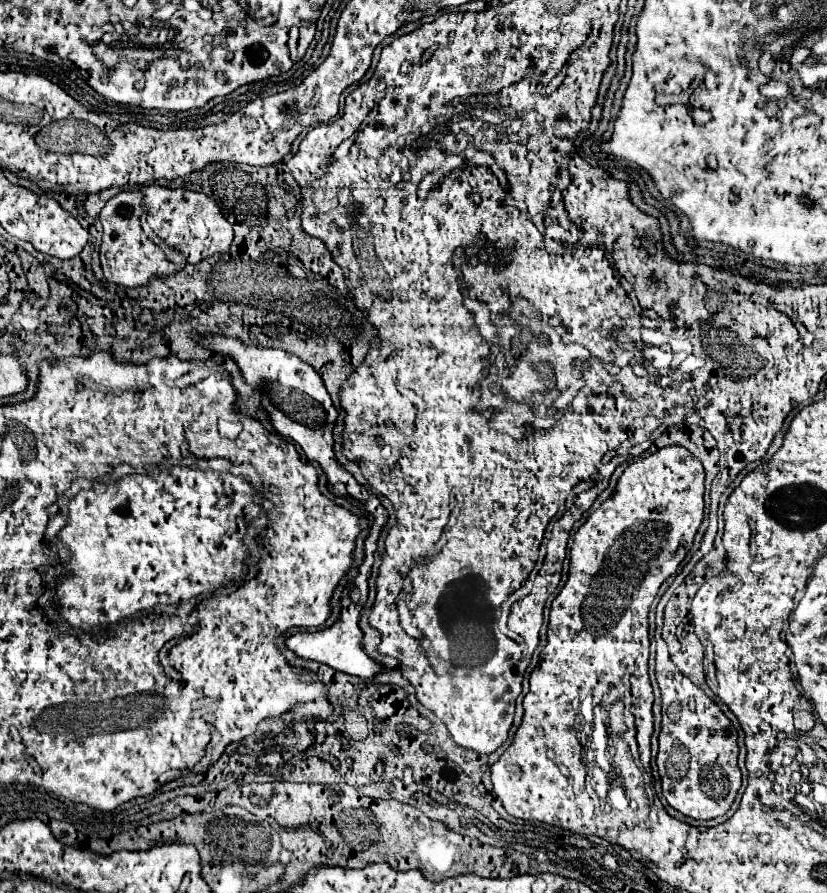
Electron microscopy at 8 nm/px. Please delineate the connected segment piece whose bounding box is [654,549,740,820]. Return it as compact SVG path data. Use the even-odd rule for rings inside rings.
M700 549L691 557L672 585L663 594L655 613L656 666L655 675L662 690L662 730L660 730L660 750L656 764L662 778L662 794L672 808L680 814L710 820L724 816L740 788L740 768L738 768L738 744L736 730L732 722L720 712L720 708L710 700L698 686L684 676L670 660L666 642L662 638L664 608L676 588L692 572L704 554Z

